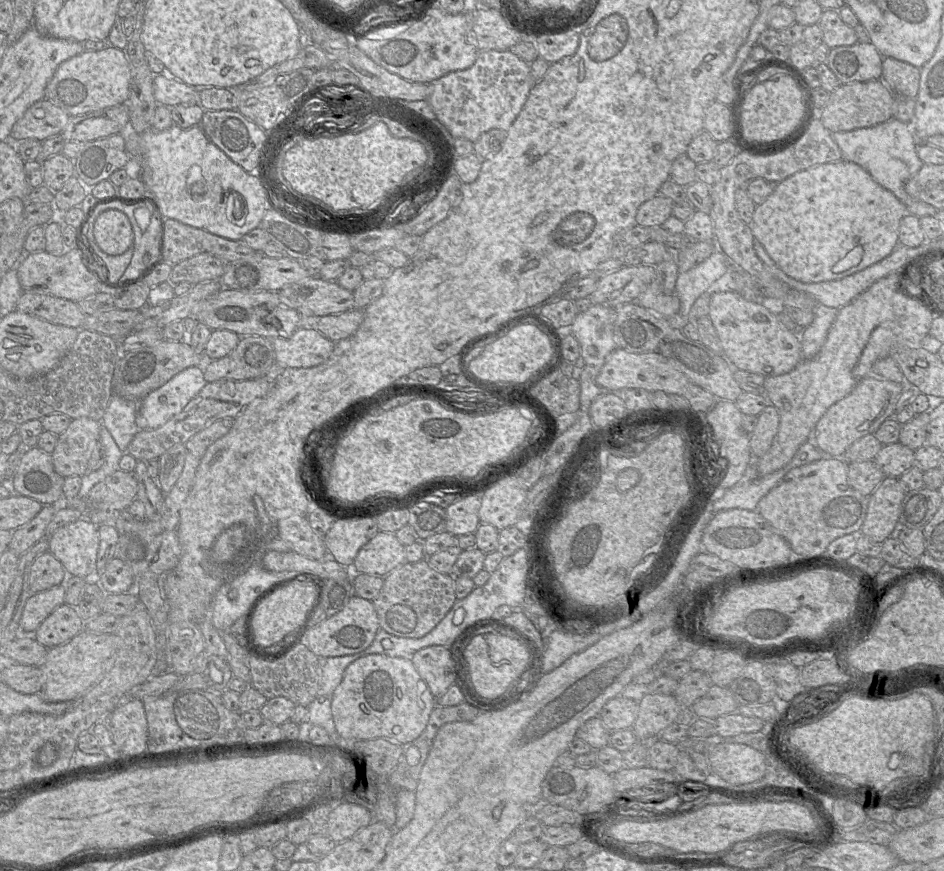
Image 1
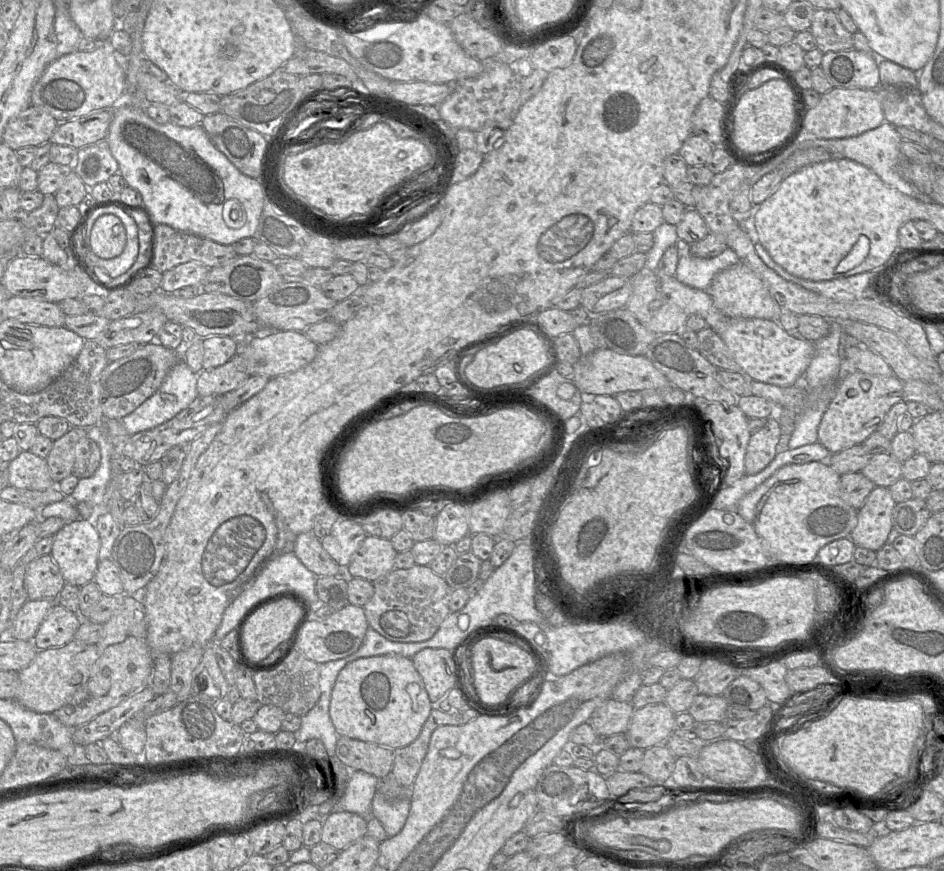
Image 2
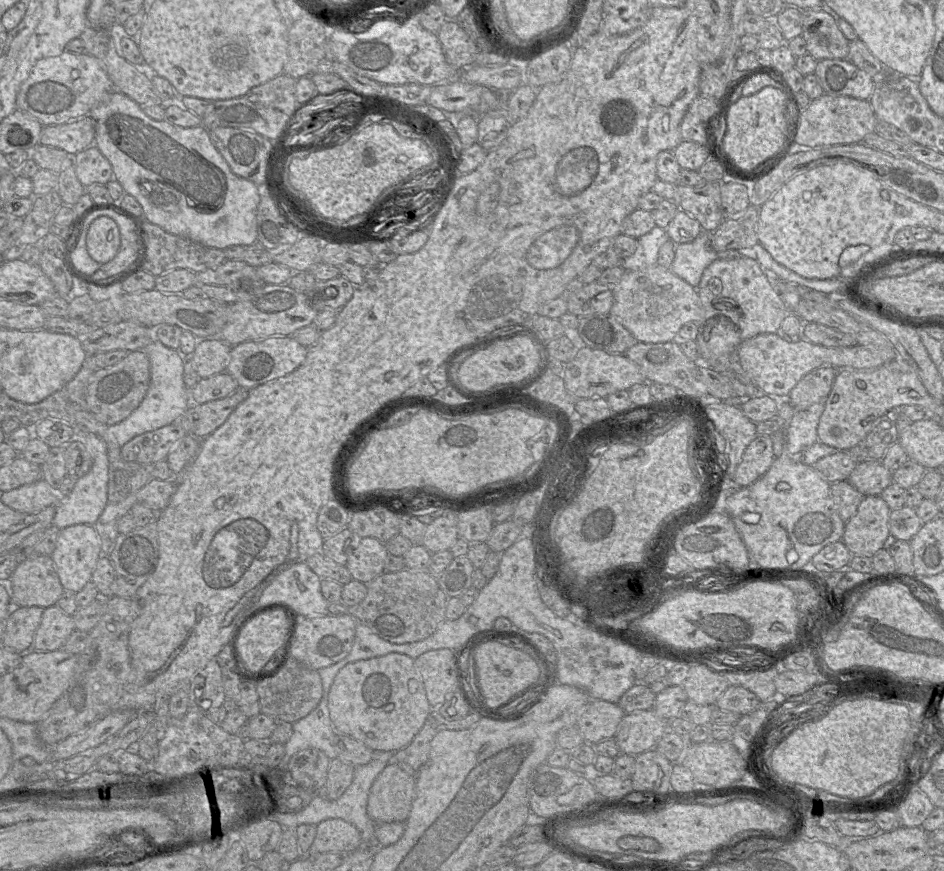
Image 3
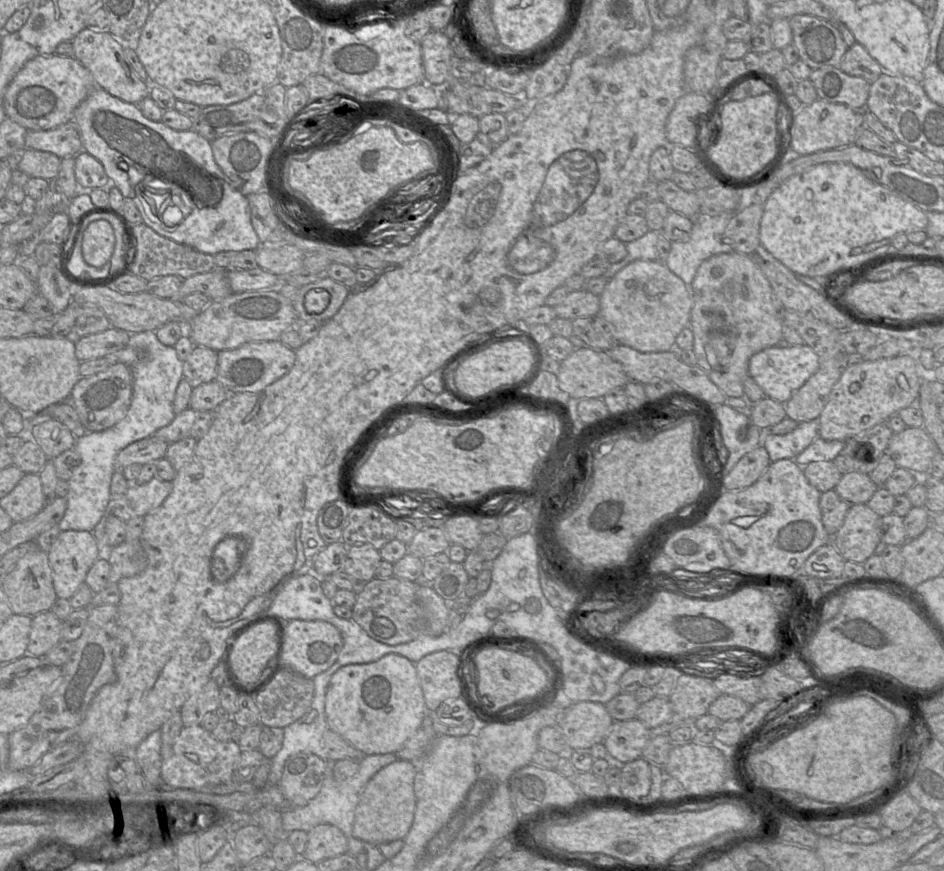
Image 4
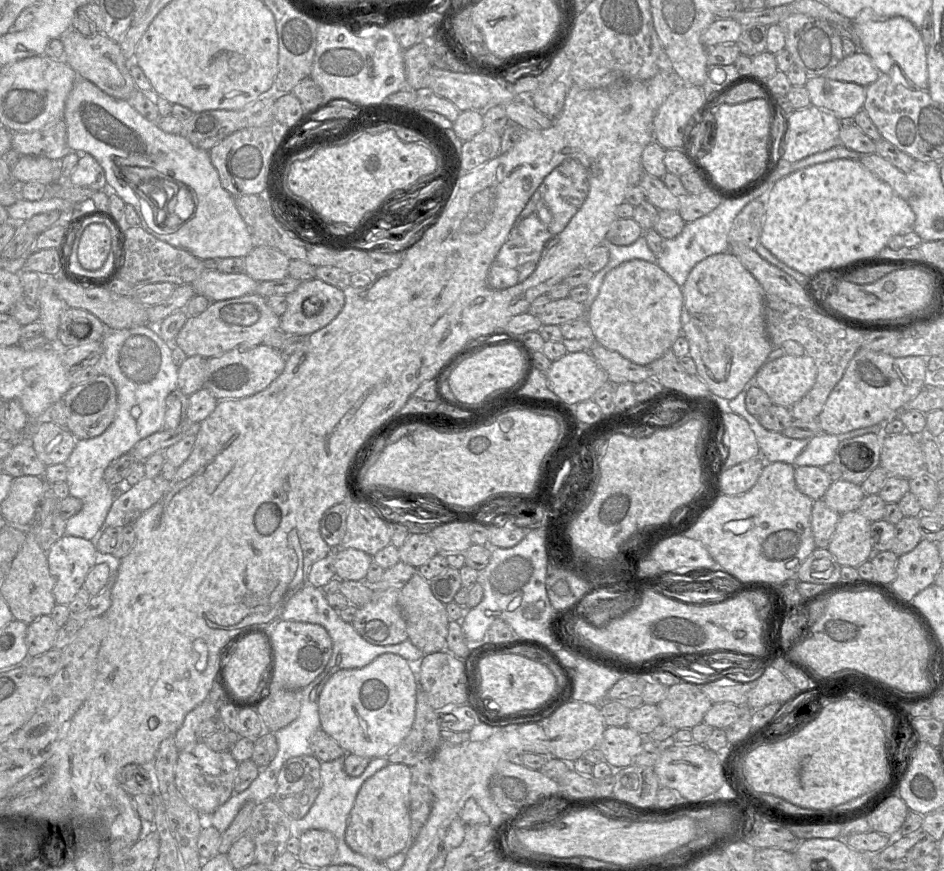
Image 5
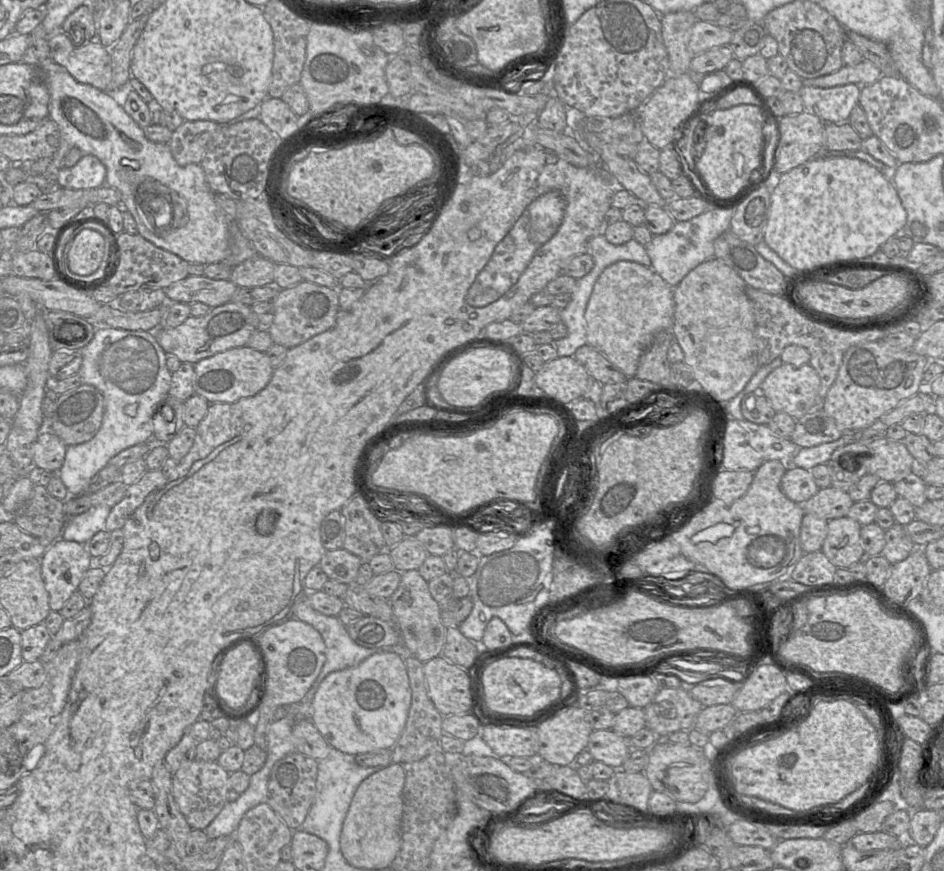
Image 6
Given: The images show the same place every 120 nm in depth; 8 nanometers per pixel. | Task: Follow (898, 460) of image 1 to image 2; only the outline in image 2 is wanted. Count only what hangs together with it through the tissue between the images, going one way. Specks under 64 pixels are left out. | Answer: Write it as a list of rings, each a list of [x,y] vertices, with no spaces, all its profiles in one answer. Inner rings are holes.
[[[890,452],[874,454],[861,471],[875,486],[889,488],[902,477],[902,463]]]

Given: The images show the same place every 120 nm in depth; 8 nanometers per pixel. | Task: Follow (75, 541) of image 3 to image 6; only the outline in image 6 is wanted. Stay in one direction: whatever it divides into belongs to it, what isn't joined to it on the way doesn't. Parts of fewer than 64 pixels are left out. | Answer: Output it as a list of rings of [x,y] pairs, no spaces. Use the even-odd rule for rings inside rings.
[[[59,538],[47,548],[41,557],[41,572],[51,610],[62,609],[91,567],[92,557],[81,543]]]

